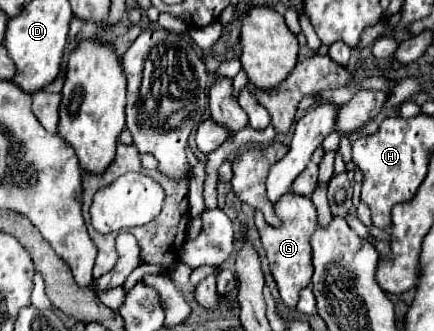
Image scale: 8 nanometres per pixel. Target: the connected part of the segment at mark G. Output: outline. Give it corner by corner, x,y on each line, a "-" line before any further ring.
287,192
279,198
279,202
275,204
275,212
281,218
281,226
279,228
271,228
265,220
261,212
255,212
255,226
259,230
263,248
267,252
267,260
269,260
269,268
271,274
277,282
281,300
293,308
299,300
299,290
309,286
311,276
313,276
313,264
311,264
311,244
309,238
317,226
317,210
313,206
313,202
305,196
299,196
295,192

